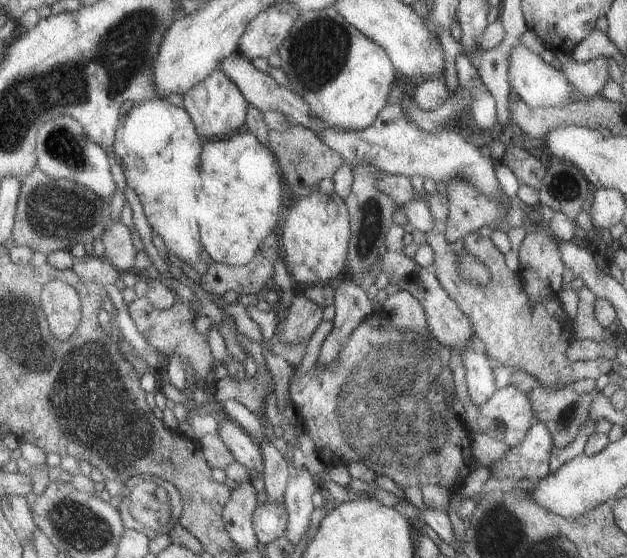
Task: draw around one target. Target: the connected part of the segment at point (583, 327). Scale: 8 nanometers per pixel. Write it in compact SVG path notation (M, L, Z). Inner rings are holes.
M582 286L577 289L577 310L575 318L571 321L572 340L601 341L603 339L603 327L593 317L595 298L587 287Z

